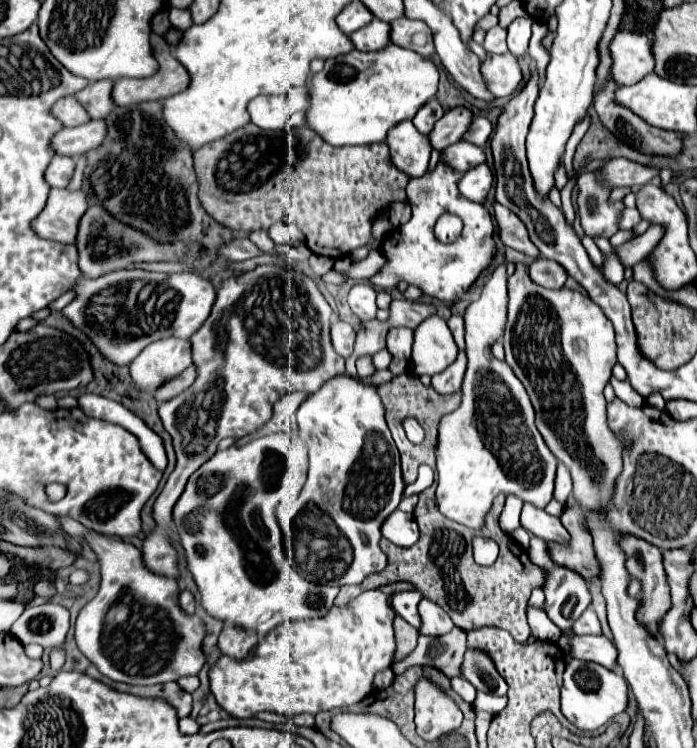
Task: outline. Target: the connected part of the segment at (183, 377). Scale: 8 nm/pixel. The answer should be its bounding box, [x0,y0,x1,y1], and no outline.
[153,365,195,401]

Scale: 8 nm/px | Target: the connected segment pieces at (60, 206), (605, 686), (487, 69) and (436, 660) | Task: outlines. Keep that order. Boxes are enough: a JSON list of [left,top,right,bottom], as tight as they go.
[[33,189,87,243],[561,659,627,731],[481,53,523,97],[391,627,467,675]]

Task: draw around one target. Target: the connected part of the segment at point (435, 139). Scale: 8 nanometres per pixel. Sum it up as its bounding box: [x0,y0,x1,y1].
[429,107,473,149]

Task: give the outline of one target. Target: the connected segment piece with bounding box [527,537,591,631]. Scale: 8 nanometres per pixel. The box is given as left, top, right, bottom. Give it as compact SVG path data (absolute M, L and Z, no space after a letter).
M531 537L531 543L529 543L529 559L539 565L541 569L545 569L545 587L543 587L543 593L545 593L545 613L549 615L549 619L561 629L561 631L569 631L575 623L575 619L589 607L591 603L591 593L587 589L587 583L585 579L581 579L577 573L565 569L565 567L559 567L551 561L549 557L549 551L547 551L547 543L541 541L539 537Z

